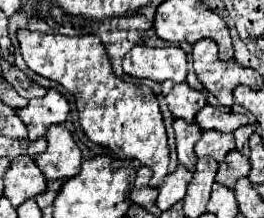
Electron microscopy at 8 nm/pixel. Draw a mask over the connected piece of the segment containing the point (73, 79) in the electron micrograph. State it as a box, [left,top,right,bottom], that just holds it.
[17,29,169,187]

